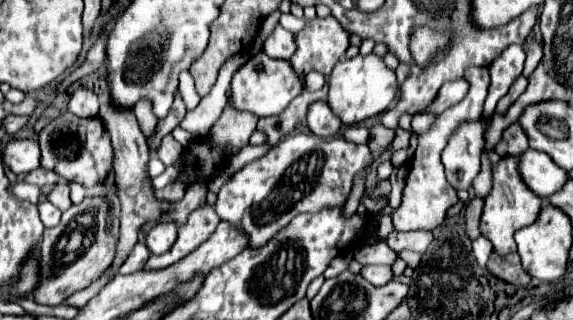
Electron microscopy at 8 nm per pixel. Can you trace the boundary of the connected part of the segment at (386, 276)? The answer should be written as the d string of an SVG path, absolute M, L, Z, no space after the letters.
M365 265L363 269L361 269L361 275L369 281L369 283L373 283L373 285L385 285L387 281L391 281L393 279L393 272L391 267L385 265Z

